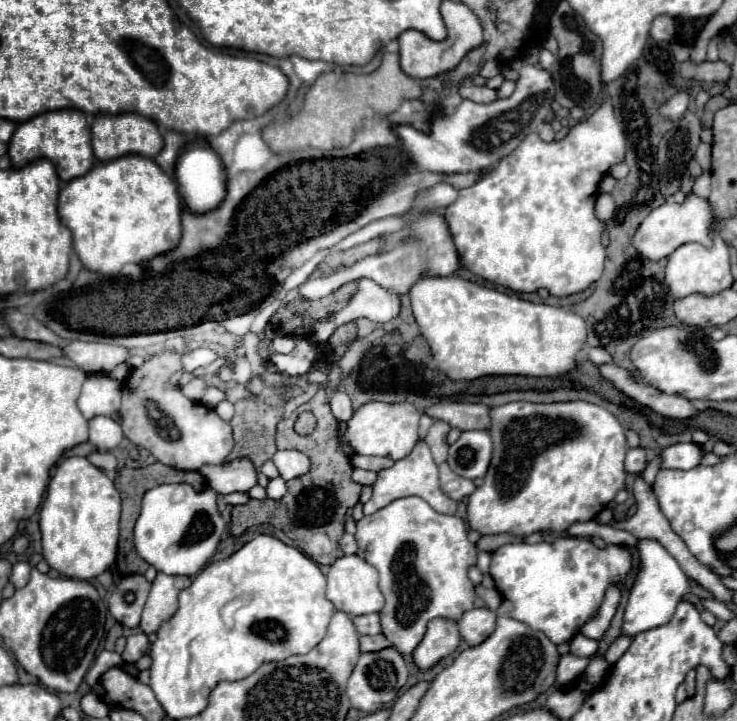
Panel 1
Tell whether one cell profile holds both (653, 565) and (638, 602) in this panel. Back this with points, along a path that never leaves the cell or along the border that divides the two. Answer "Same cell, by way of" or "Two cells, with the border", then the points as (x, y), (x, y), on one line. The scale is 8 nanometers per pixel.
Same cell, by way of (649, 587), (649, 597)

